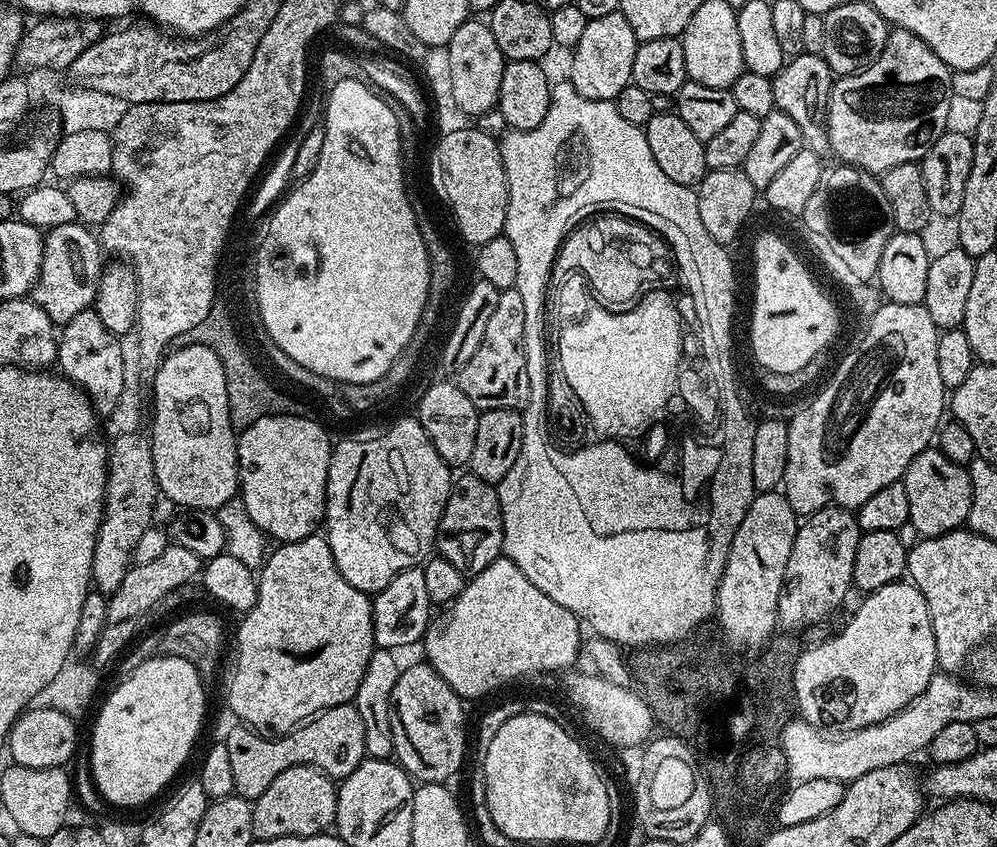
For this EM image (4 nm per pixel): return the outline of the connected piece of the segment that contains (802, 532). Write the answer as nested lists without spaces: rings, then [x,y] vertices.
[[[835,506],[818,510],[797,527],[794,550],[790,550],[790,562],[786,566],[784,585],[778,602],[779,623],[788,627],[785,629],[796,630],[792,628],[808,628],[811,624],[820,624],[847,598],[848,588],[853,587],[854,554],[858,554],[861,535],[860,523],[855,515],[849,509]]]

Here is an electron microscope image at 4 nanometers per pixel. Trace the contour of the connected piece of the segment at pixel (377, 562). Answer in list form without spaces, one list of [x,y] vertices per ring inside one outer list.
[[[409,422],[394,426],[391,435],[371,444],[333,447],[328,467],[326,539],[342,578],[350,586],[369,594],[381,592],[399,572],[429,559],[440,531],[442,510],[452,493],[454,472],[437,459],[428,441],[430,438]]]

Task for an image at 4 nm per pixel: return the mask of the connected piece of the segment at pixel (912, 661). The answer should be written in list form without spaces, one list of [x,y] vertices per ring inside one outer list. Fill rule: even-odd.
[[[911,582],[887,584],[878,590],[867,593],[863,599],[860,609],[849,618],[848,625],[837,636],[832,636],[829,640],[824,640],[821,644],[814,645],[813,648],[805,647],[801,651],[800,657],[796,659],[796,665],[794,666],[794,704],[798,712],[800,708],[799,715],[810,724],[817,726],[833,724],[834,727],[840,728],[836,730],[847,730],[850,732],[857,732],[857,730],[866,726],[874,726],[878,722],[898,714],[911,700],[918,698],[918,694],[922,694],[922,690],[926,690],[930,678],[936,675],[938,671],[936,651],[934,650],[934,630],[930,622],[930,610],[926,606],[926,598],[917,590],[915,584]]]

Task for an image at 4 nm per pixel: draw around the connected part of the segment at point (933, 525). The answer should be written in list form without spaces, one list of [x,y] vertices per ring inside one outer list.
[[[929,446],[922,454],[918,454],[905,470],[902,482],[906,486],[906,499],[910,501],[908,522],[913,524],[920,538],[955,532],[967,521],[971,508],[971,474],[965,465],[946,458],[946,454],[939,447]]]

